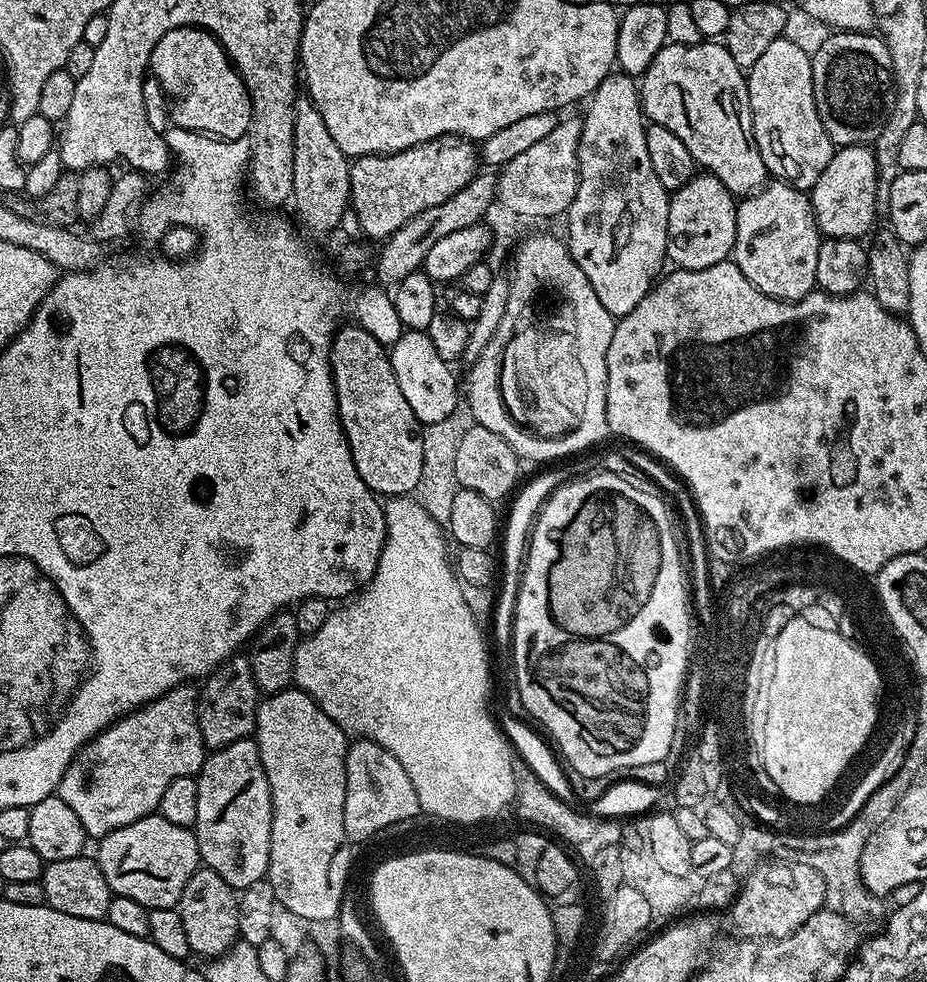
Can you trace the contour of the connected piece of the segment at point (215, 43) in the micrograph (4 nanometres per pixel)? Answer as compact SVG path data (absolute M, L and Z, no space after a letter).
M175 28L162 38L148 59L150 76L172 96L172 121L178 128L218 140L242 140L252 126L252 97L220 41L207 28Z

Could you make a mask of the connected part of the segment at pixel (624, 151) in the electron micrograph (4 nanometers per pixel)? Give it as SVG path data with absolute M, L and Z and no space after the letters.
M609 74L594 89L587 104L588 109L582 112L582 134L578 142L578 170L580 171L578 190L574 194L574 198L570 202L566 213L566 219L568 219L566 243L574 262L582 268L582 272L586 274L590 286L594 288L598 301L602 302L613 318L619 318L630 314L630 310L634 310L634 306L638 306L638 302L642 302L642 298L646 298L646 294L652 289L653 284L656 283L661 275L660 267L666 264L668 254L668 215L670 214L668 201L670 193L664 189L662 182L658 182L658 174L654 174L654 166L650 166L650 153L646 151L646 117L640 107L640 90L637 81L627 74Z

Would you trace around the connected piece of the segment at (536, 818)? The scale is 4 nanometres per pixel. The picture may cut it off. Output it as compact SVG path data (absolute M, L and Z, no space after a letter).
M515 759L513 761L515 784L516 784L516 798L514 801L514 809L517 814L531 827L536 827L537 824L544 824L554 828L558 834L562 834L564 838L568 838L577 850L580 850L584 856L594 858L598 851L605 846L619 845L624 836L623 827L620 828L621 823L615 819L596 816L585 812L582 814L576 812L574 807L569 803L564 802L558 796L552 794L537 776L533 774L524 760Z

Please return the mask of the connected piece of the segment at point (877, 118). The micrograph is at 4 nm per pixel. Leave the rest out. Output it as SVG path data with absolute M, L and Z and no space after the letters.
M833 31L820 45L812 57L812 81L814 82L814 102L818 118L832 139L833 145L867 144L871 145L878 138L882 126L892 113L892 101L896 98L896 83L892 80L890 50L879 35L869 32Z

